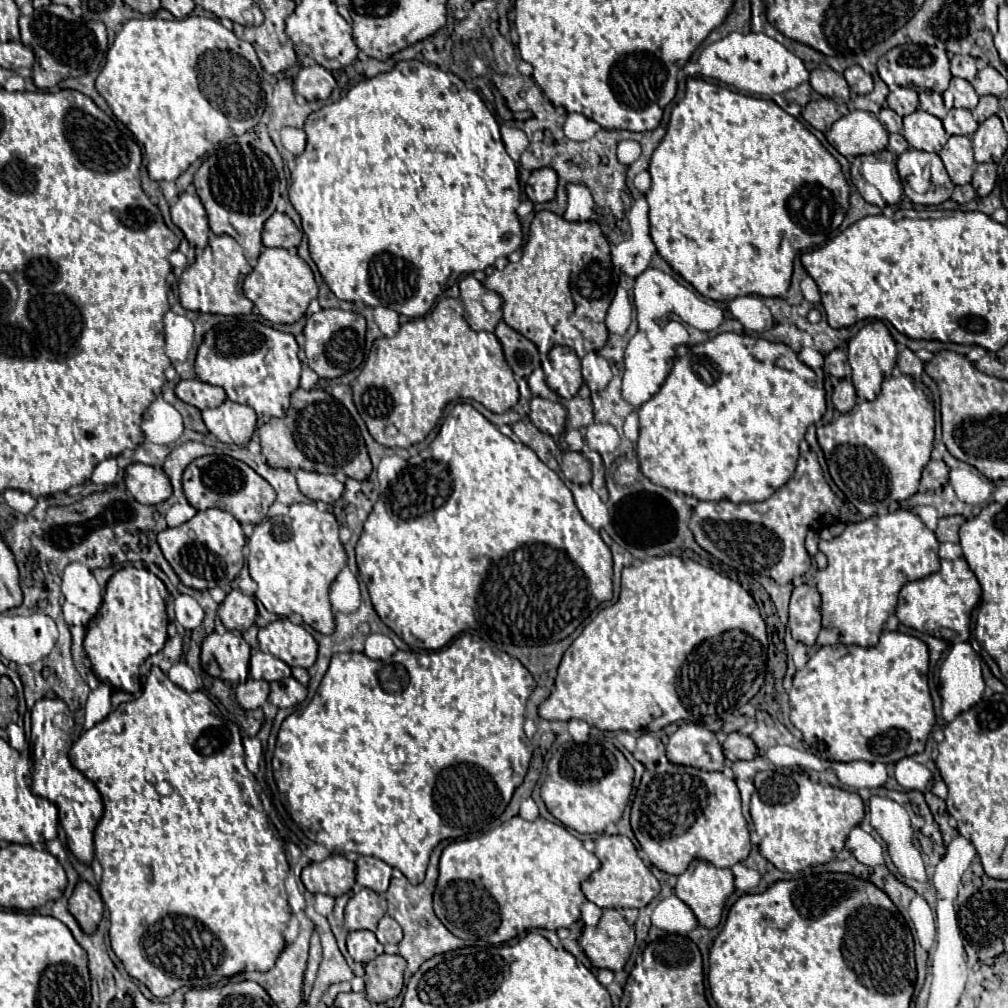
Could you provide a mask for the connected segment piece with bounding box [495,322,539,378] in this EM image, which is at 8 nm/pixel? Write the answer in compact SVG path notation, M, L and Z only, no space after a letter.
M499 322L495 328L495 336L499 338L505 358L519 378L529 378L529 374L539 368L539 350L537 346L527 340L523 334L509 328L505 322Z

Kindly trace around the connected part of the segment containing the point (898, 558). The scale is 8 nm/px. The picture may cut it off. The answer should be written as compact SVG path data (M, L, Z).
M897 510L893 514L875 516L869 520L849 524L849 526L845 526L845 530L837 538L833 538L829 542L821 540L819 550L827 556L829 564L825 570L819 570L815 574L815 582L817 582L819 594L823 598L823 604L821 604L823 624L821 624L817 646L839 644L839 642L841 644L875 646L879 642L885 620L891 616L891 612L895 612L897 594L903 588L903 584L911 582L911 580L919 580L919 578L929 576L939 570L939 556L937 556L939 542L937 542L937 538L921 522L921 518L909 510Z

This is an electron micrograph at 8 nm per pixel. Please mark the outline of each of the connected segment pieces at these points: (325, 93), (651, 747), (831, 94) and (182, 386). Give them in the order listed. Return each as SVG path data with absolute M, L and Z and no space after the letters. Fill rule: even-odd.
M305 66L293 80L293 88L305 100L327 100L335 90L337 82L323 66Z
M644 732L637 738L637 748L633 752L635 760L639 760L643 766L657 764L657 760L665 754L665 746L659 738L655 738L650 732Z
M817 68L811 72L811 86L815 92L819 92L825 98L849 98L849 86L845 78L831 68Z
M193 378L193 380L181 380L175 388L175 396L199 410L205 410L205 408L217 408L225 400L225 390Z

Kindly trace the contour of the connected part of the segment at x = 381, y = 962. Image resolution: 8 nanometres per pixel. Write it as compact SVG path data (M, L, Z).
M381 954L365 966L365 992L371 1002L385 1002L399 996L407 962L395 954Z

